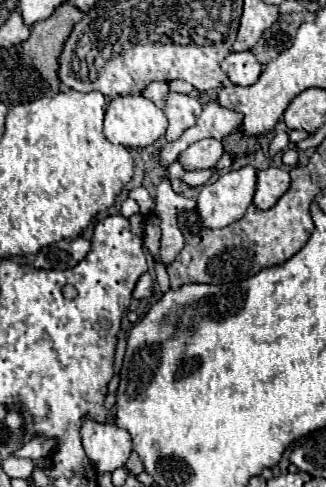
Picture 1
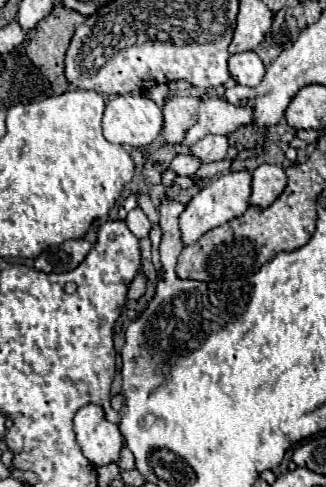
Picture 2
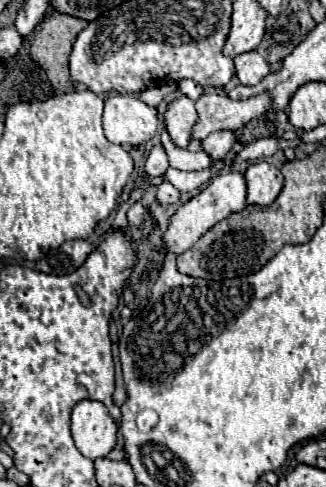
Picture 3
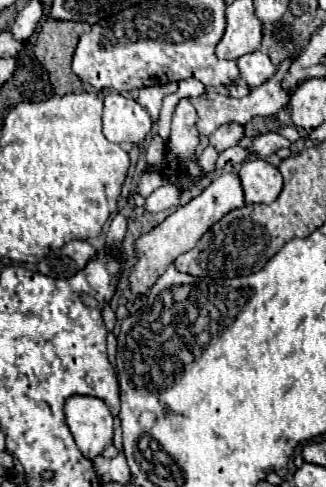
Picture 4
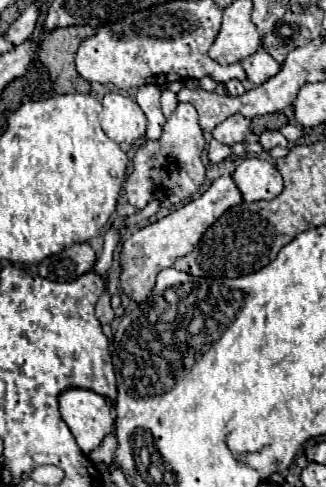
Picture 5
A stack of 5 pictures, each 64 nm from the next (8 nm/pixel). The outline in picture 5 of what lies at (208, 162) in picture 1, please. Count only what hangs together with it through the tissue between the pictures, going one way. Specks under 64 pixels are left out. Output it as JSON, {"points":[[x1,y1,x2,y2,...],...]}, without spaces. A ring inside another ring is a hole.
{"points":[[230,116,228,120,224,120,222,124,218,124,212,132,212,138,222,142,222,144,236,144,236,142,244,142,246,134,250,132,250,122,244,120,242,116]]}

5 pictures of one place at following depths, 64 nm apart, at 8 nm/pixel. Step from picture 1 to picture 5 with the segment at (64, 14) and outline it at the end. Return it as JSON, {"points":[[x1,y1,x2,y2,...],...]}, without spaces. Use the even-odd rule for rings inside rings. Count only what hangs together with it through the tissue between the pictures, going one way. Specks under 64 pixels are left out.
{"points":[[66,26,44,30,40,36,38,58,48,68,56,94,90,92,90,84,74,70,74,54,84,36,92,36,90,26]]}

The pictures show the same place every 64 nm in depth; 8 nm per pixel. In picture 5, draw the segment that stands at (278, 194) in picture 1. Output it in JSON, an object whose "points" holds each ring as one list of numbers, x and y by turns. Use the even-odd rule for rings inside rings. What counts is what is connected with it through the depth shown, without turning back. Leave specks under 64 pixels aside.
{"points":[[244,158,232,178,246,202,274,200,282,192,280,172,262,158]]}

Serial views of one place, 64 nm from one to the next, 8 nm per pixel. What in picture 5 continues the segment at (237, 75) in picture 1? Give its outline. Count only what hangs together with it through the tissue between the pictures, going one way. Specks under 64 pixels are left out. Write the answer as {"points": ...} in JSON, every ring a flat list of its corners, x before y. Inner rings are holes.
{"points":[[264,50,254,52,252,56,244,58,240,64,246,70,248,80,252,84,256,84,256,86,262,84,262,82,266,82,268,78,272,78,280,70,280,64,272,56,268,56]]}

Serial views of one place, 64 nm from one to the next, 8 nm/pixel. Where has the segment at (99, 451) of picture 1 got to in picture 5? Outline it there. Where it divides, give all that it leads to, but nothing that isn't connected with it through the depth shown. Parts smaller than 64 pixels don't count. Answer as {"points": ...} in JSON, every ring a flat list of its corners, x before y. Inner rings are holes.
{"points":[[72,388,60,394,60,412,84,454,96,450,114,428,110,406,90,390]]}

